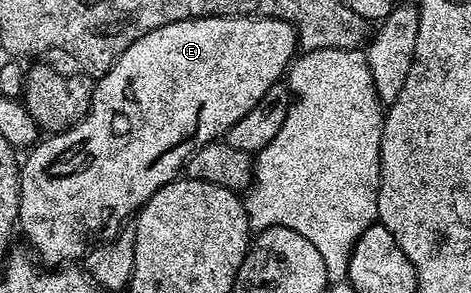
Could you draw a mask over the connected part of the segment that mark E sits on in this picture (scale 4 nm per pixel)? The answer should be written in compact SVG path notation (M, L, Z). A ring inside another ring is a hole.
M205 17L204 19L186 19L177 21L173 25L165 25L161 29L153 29L145 33L145 37L137 37L129 49L117 57L117 61L106 73L98 76L95 83L95 91L91 95L91 108L87 110L87 116L77 125L73 125L67 131L48 134L40 138L34 147L26 152L27 160L22 160L19 168L19 221L18 230L23 231L26 246L37 256L40 264L55 269L60 265L71 265L74 261L82 260L83 256L91 250L93 244L106 243L108 239L114 239L125 224L167 183L172 183L176 177L186 168L191 154L201 149L207 143L222 140L232 125L241 121L273 84L284 78L285 72L290 68L297 55L297 40L295 30L291 23L280 19L234 19L233 17Z

